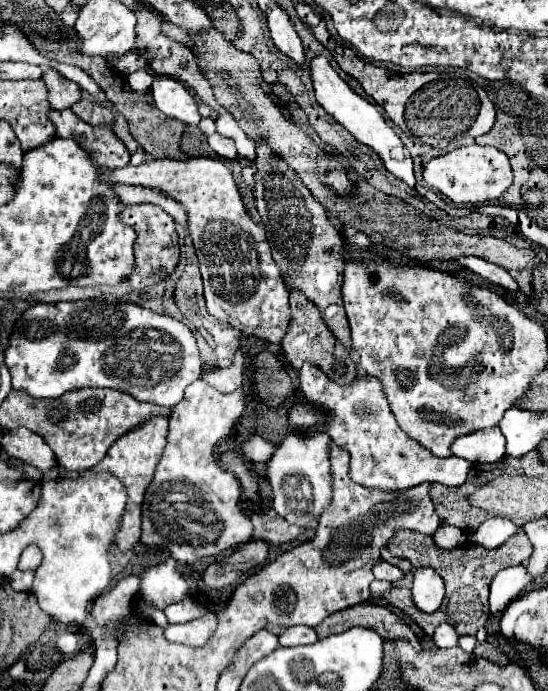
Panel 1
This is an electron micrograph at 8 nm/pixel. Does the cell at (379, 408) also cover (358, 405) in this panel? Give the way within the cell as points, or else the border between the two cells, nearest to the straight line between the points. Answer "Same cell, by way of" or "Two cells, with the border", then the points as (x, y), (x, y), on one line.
Same cell, by way of (369, 404)

